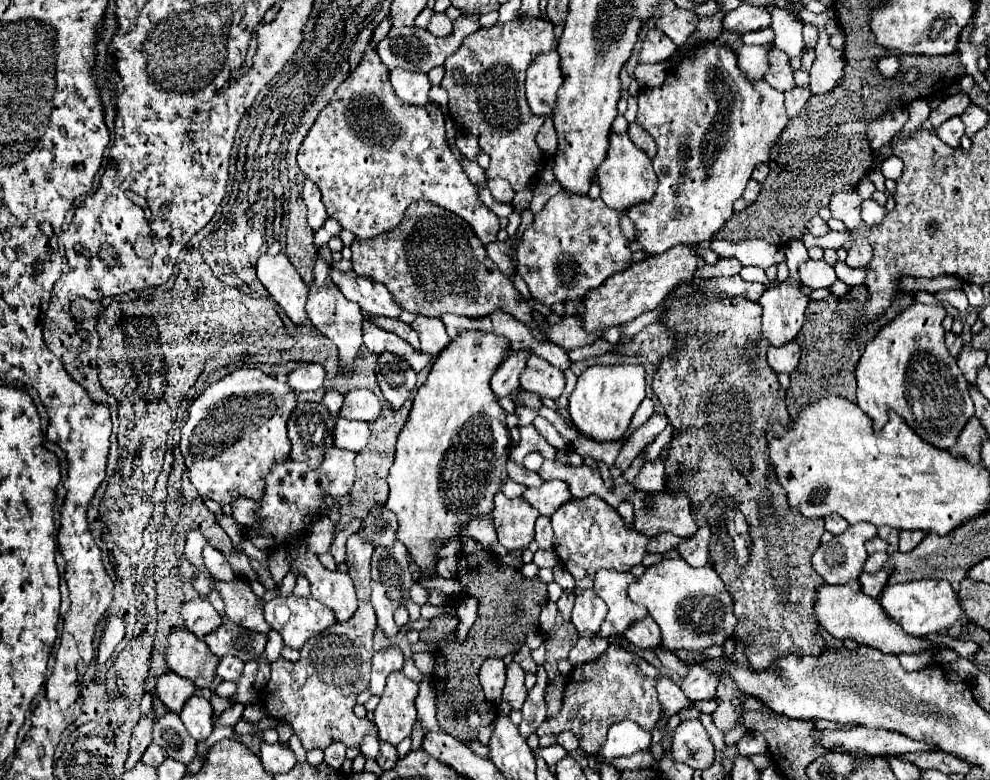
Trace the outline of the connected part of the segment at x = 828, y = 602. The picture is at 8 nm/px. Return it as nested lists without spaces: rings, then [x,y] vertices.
[[[850,580],[846,584],[822,584],[816,588],[816,602],[814,602],[814,614],[818,618],[818,624],[834,638],[846,640],[852,638],[860,646],[870,646],[886,654],[922,654],[938,650],[944,650],[944,646],[932,644],[926,638],[908,636],[898,624],[892,624],[888,616],[884,616],[884,610],[880,608],[878,600],[864,594],[858,580]]]

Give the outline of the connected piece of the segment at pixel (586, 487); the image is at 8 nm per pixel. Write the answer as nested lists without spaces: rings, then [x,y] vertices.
[[[544,460],[542,466],[536,470],[536,474],[542,478],[542,480],[552,480],[552,478],[558,478],[562,482],[568,484],[570,488],[570,494],[574,498],[586,498],[590,494],[596,494],[598,498],[606,500],[612,508],[618,508],[618,504],[632,492],[636,492],[630,484],[624,484],[624,486],[616,486],[614,490],[608,490],[604,484],[602,484],[602,478],[598,474],[598,470],[582,464],[582,466],[564,466],[564,464],[558,464],[554,460]]]

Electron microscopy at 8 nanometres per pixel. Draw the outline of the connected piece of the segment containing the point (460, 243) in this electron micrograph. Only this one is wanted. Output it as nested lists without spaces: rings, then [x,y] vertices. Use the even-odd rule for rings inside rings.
[[[418,200],[410,204],[402,222],[394,230],[370,240],[354,238],[350,248],[354,272],[382,282],[390,290],[394,302],[412,314],[440,318],[442,314],[452,312],[468,318],[482,318],[494,310],[504,310],[526,328],[540,330],[544,340],[564,350],[594,342],[592,336],[584,336],[584,332],[580,332],[576,316],[564,316],[558,324],[536,322],[528,300],[520,296],[514,284],[488,258],[486,248],[480,244],[466,220],[432,202]]]

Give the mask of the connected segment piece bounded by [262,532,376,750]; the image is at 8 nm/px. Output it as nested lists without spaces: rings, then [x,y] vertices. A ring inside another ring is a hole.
[[[358,532],[346,542],[348,574],[358,594],[358,610],[344,624],[334,624],[324,632],[312,636],[300,650],[302,658],[292,664],[284,658],[272,664],[272,678],[262,688],[262,704],[268,714],[280,722],[292,726],[294,734],[302,740],[306,750],[326,748],[332,742],[344,742],[346,746],[360,746],[362,738],[374,730],[372,722],[354,716],[356,696],[368,688],[370,660],[374,654],[372,634],[376,630],[376,614],[370,604],[370,558],[372,544],[360,538]]]

